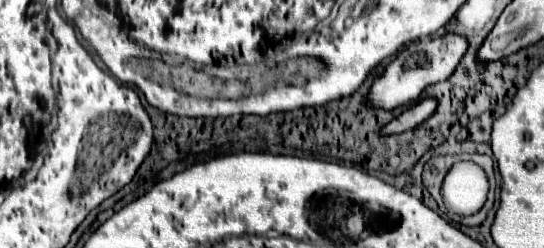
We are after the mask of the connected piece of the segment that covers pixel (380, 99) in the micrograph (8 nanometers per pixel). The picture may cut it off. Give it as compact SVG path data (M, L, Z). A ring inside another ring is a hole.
M448 33L446 37L436 37L430 41L416 41L408 45L394 57L394 61L386 67L384 75L374 81L372 93L368 99L370 105L382 107L382 109L394 109L394 107L400 107L418 99L424 87L448 79L466 51L468 51L468 39L456 33Z

